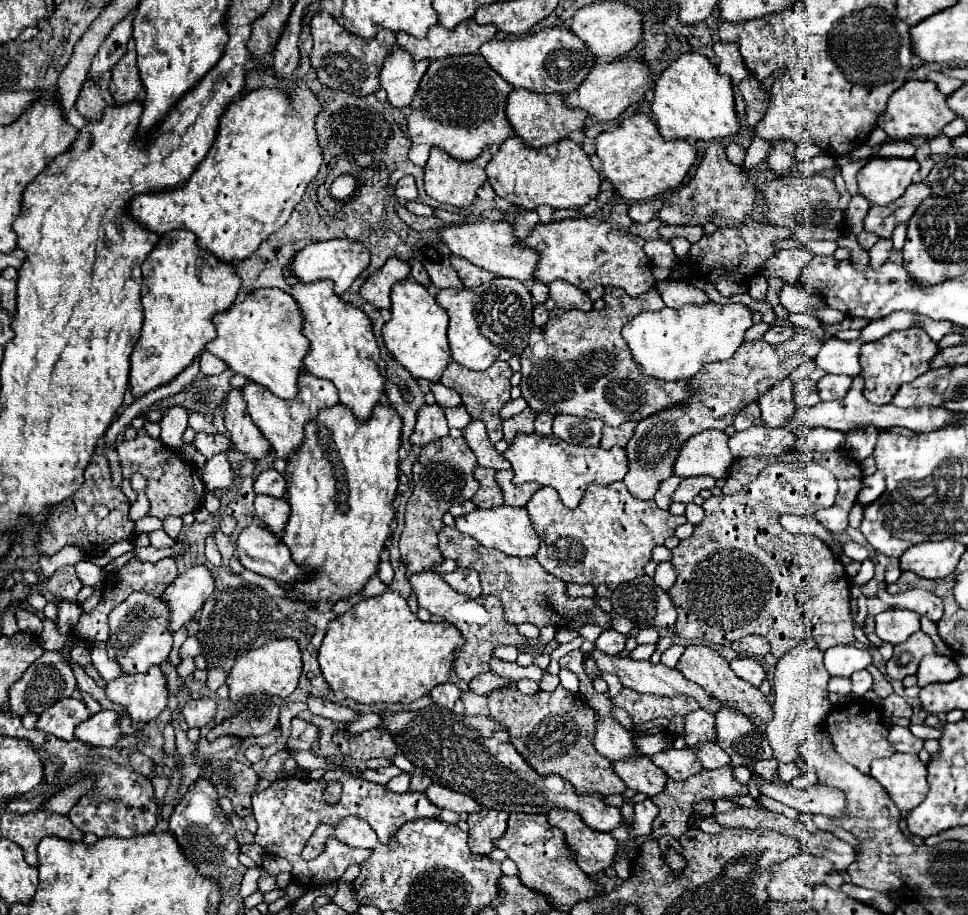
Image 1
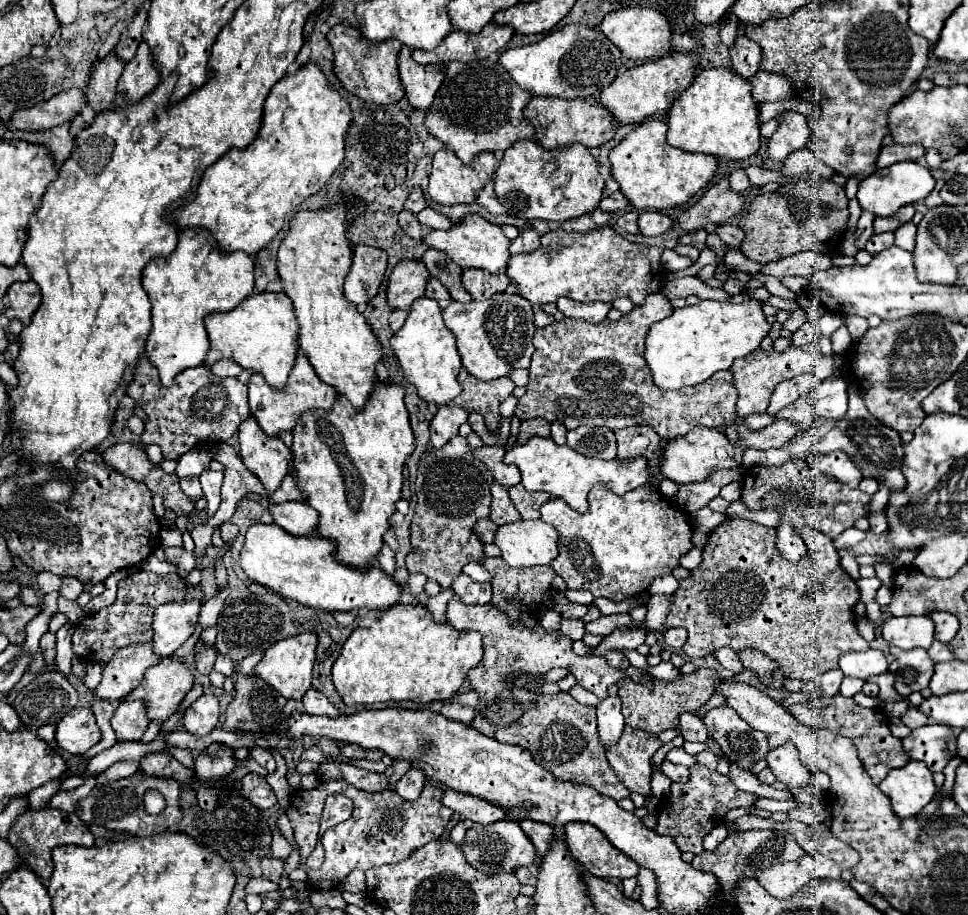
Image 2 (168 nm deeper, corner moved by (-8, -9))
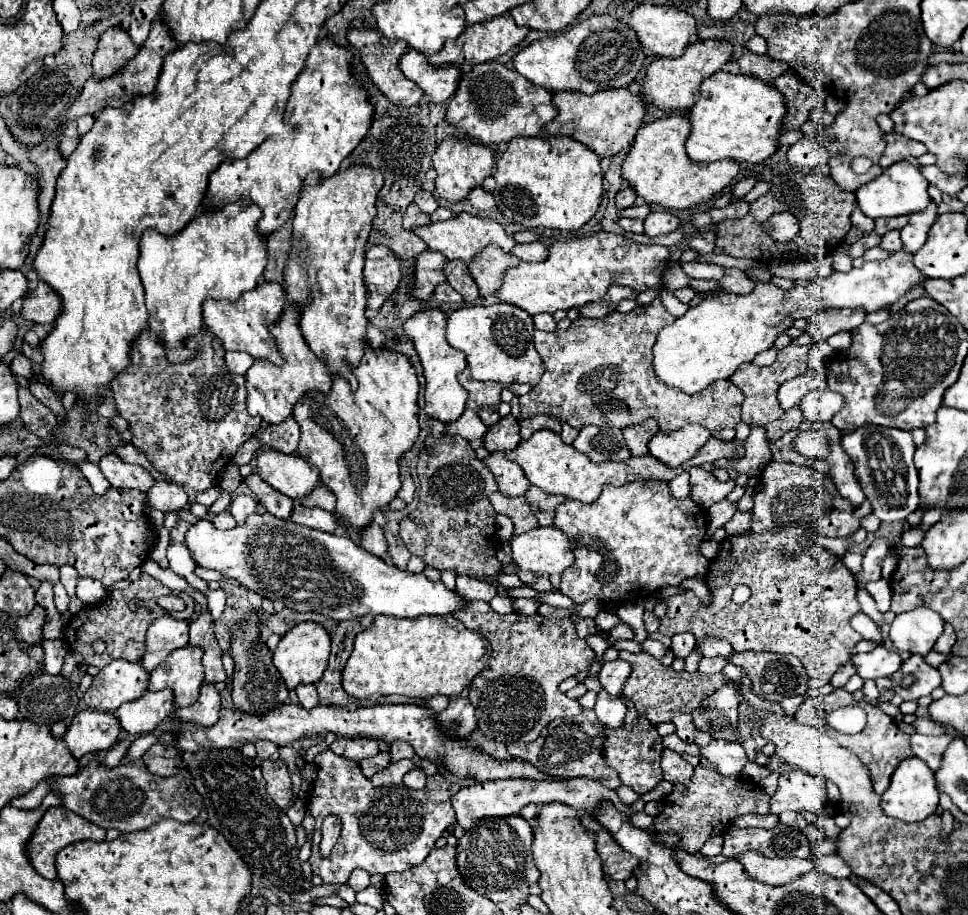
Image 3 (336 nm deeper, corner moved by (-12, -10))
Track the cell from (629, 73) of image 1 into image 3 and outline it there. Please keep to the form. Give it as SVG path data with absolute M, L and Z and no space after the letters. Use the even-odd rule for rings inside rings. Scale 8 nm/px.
M724 40L692 42L690 46L686 46L682 56L658 58L648 64L646 76L642 78L640 96L646 104L652 104L660 110L688 110L696 102L696 98L700 98L700 82L718 72L720 66L730 60L730 54L732 46L728 46L728 42Z

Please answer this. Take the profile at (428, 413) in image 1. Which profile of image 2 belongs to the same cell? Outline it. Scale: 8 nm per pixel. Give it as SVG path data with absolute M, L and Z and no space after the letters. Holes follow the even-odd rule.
M448 403L438 407L436 417L430 423L430 443L440 449L442 445L446 445L454 435L458 435L458 429L462 423L468 421L468 411Z

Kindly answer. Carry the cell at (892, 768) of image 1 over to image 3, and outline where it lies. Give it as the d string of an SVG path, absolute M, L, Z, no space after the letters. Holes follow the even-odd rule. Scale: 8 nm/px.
M916 756L900 762L890 778L888 790L882 794L884 812L900 822L920 822L928 814L936 812L936 806L938 806L938 790L936 790L934 772Z

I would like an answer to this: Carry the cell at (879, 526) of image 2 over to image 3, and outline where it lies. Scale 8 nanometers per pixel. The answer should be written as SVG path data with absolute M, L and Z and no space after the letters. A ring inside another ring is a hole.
M877 537L864 554L864 566L856 574L858 580L881 579L881 563L890 551L891 543L887 538Z

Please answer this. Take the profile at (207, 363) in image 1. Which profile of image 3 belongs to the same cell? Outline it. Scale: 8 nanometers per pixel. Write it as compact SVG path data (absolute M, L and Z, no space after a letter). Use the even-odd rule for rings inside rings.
M226 352L224 360L228 370L234 374L246 374L246 370L254 364L254 358L250 358L250 354L244 352Z

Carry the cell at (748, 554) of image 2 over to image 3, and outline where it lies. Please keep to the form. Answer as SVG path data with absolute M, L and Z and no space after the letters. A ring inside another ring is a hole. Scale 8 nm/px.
M802 527L784 528L778 532L768 530L766 534L738 534L728 536L720 544L718 556L710 562L708 574L706 574L706 586L710 588L710 604L704 604L694 592L686 590L682 594L670 596L666 600L652 598L654 602L666 604L666 616L660 620L658 632L664 636L674 636L678 632L692 632L696 636L696 648L700 642L708 636L720 638L732 644L736 652L754 650L754 652L776 652L776 654L794 654L806 668L810 678L822 678L828 682L832 674L844 666L852 654L852 648L862 640L862 636L850 628L850 618L860 612L860 604L856 600L858 582L854 574L842 564L838 556L832 552L820 548L820 546L808 546L808 550L798 548L798 554L794 560L786 560L783 553L795 552L790 547L790 540L814 533L812 529ZM738 584L746 584L752 590L752 596L744 604L736 604L732 600L732 592Z

